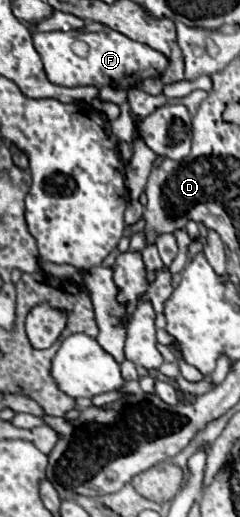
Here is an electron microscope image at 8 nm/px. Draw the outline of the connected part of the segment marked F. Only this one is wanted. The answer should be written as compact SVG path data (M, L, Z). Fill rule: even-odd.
M92 23L92 31L52 31L52 33L34 33L34 47L44 63L44 73L48 77L50 83L54 85L62 85L62 87L104 87L104 85L112 85L112 87L120 87L120 89L130 89L130 87L140 87L144 79L148 77L160 77L164 73L164 69L170 65L170 59L144 45L138 41L128 39L126 35L100 25L100 23ZM76 41L82 41L88 45L86 55L78 55L74 53L72 45Z

